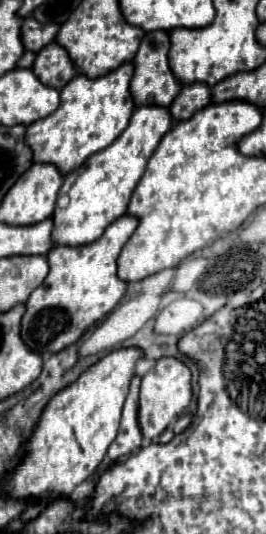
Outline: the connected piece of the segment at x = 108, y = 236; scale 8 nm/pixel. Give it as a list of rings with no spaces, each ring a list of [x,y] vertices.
[[[125,214],[111,222],[103,236],[83,246],[55,246],[49,260],[45,282],[33,290],[27,300],[27,312],[21,322],[21,338],[41,354],[53,354],[75,344],[89,326],[103,320],[125,296],[129,284],[117,276],[117,258],[139,226],[139,218]]]

